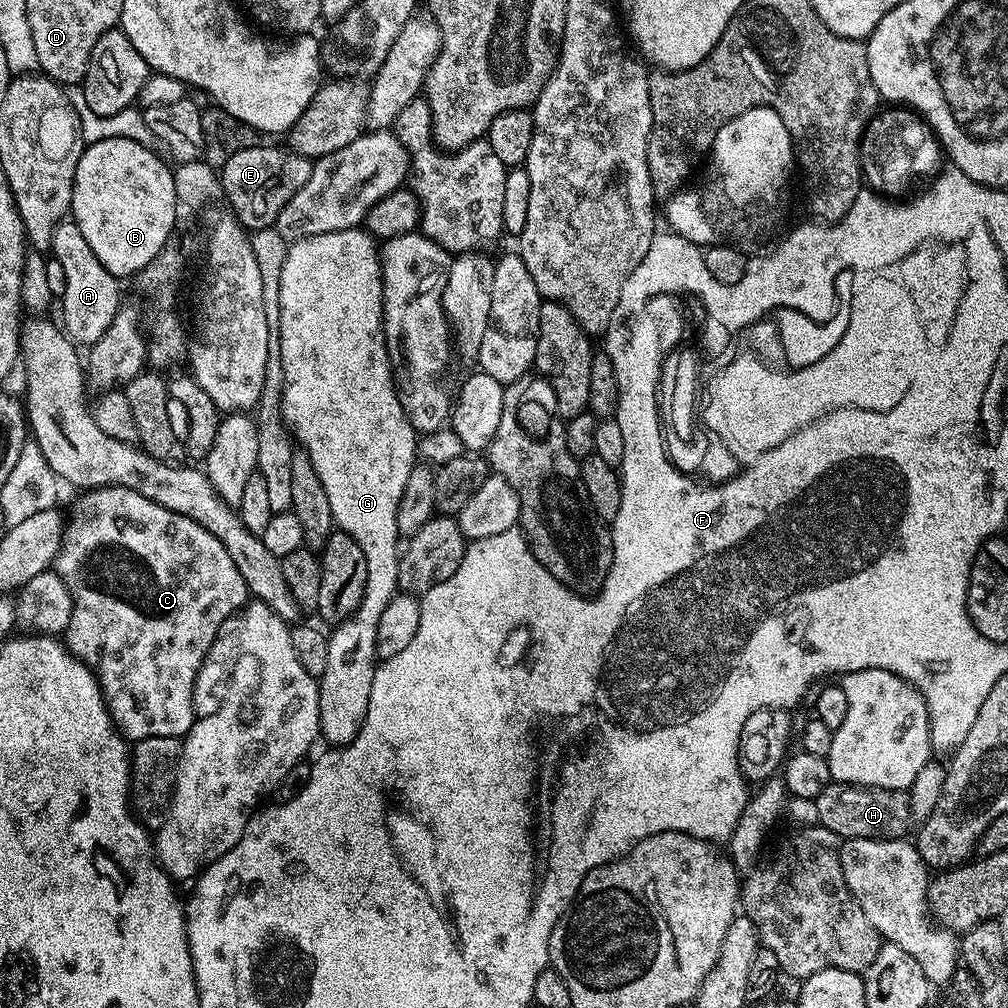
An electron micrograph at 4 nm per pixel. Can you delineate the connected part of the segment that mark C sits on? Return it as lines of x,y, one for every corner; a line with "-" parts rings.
122,486
94,488
81,496
76,517
67,521
54,561
54,571
72,595
72,613
62,633
63,643
95,671
104,705
125,740
183,738
198,719
192,701
198,670
222,622
249,603
246,582
226,554
226,546
198,522

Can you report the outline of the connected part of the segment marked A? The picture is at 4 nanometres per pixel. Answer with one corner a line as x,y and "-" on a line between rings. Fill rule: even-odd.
71,218
61,220
54,230
51,255
58,262
62,262
62,271
66,273
66,290
62,297
64,303
63,331
69,340
80,346
90,346
106,334
106,326
114,322
114,314
122,303
120,297
121,281
98,262
94,250
86,243
82,230
78,230
76,221

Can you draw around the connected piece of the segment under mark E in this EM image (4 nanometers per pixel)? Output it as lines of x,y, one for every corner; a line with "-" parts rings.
258,142
250,150
229,152
223,159
224,165
218,168
218,188
224,191
227,207
245,230
273,227
282,206
306,186
306,178
310,178
313,166
313,161
287,146
271,148
264,142

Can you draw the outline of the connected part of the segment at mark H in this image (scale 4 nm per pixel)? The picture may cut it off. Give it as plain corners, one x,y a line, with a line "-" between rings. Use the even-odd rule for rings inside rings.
831,783
818,794
816,799
818,806
819,827
830,830
841,841
846,840
899,840
907,837
908,827
914,824
912,819
912,807
908,792
903,788
871,788
865,784
838,784

